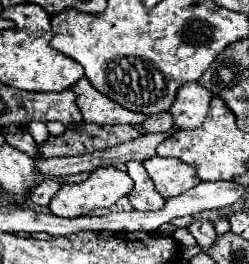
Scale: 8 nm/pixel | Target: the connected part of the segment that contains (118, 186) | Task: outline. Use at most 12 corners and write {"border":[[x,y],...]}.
{"border":[[116,167],[64,183],[50,201],[58,217],[112,207],[134,181]]}

